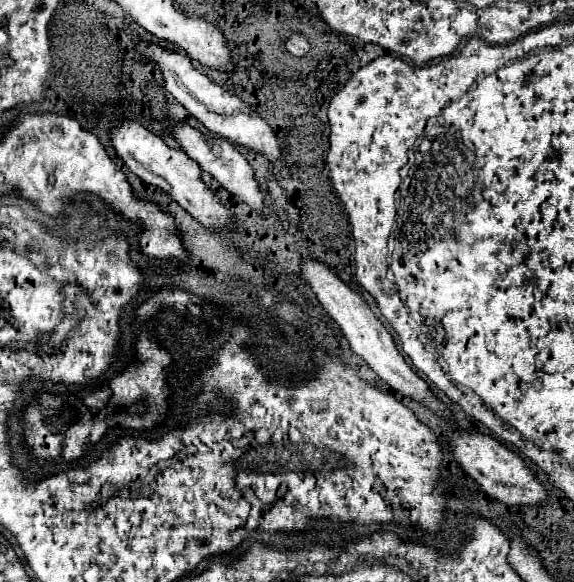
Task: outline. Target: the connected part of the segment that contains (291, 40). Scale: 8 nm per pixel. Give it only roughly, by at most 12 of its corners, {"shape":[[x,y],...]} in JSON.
{"shape":[[293,34],[285,49],[295,57],[305,56],[310,48],[301,34]]}

